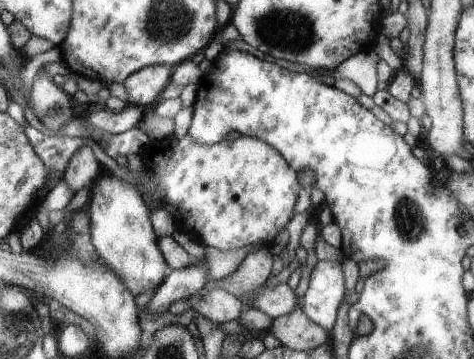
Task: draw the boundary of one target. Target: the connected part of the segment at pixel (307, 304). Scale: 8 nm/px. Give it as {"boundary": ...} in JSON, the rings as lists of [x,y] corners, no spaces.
{"boundary":[[[345,255],[339,260],[319,260],[310,275],[309,287],[303,295],[301,306],[303,313],[313,323],[321,325],[328,331],[335,325],[339,306],[345,299],[345,273],[341,267],[343,261],[345,261]]]}

